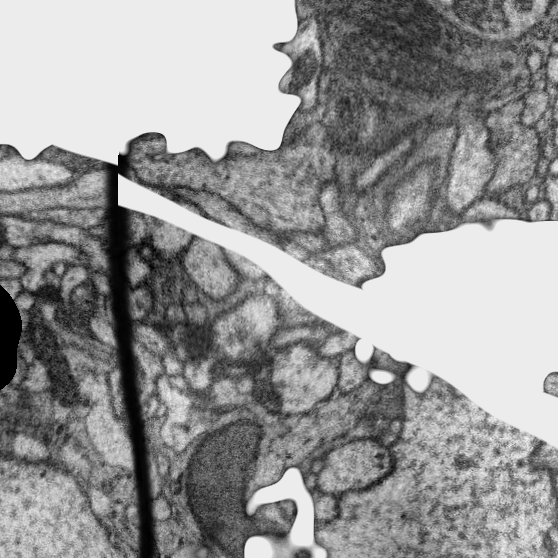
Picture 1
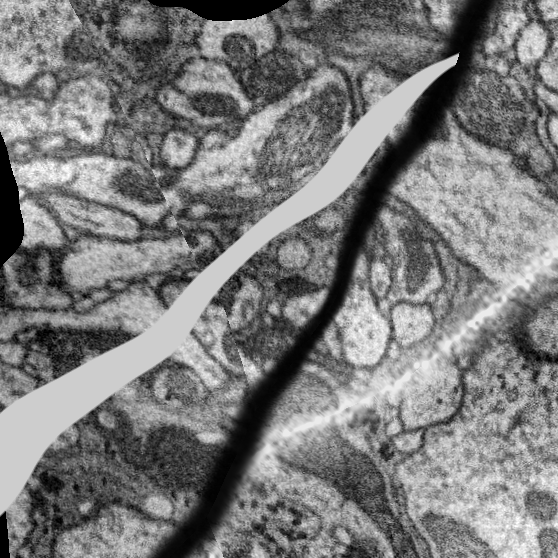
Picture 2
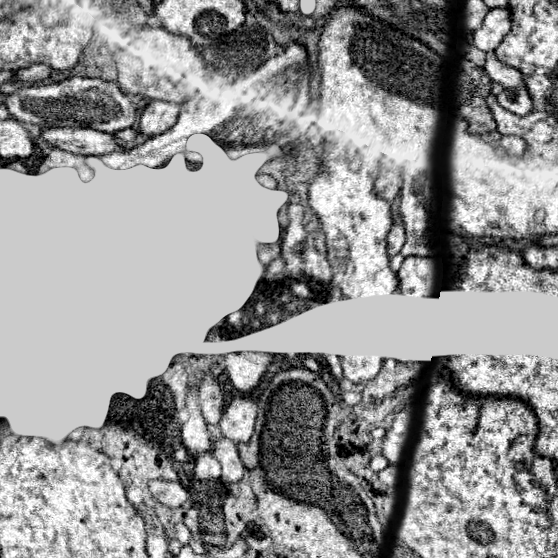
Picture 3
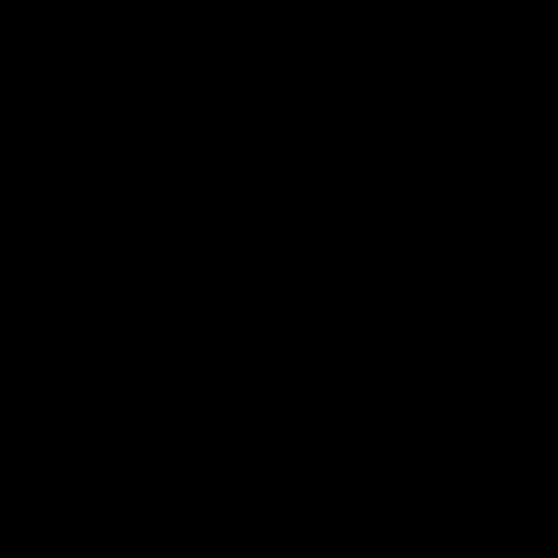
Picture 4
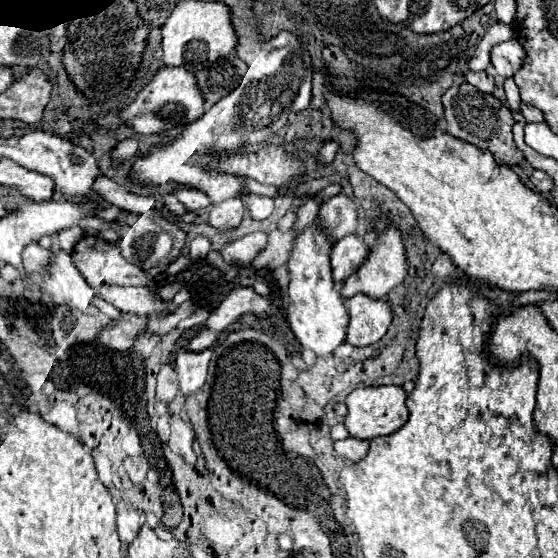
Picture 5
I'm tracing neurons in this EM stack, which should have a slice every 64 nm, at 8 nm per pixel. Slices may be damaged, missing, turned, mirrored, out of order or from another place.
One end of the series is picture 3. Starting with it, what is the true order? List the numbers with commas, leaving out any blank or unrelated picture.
3, 2, 5, 1

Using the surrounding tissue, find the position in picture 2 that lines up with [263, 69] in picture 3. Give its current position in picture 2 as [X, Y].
[297, 98]

